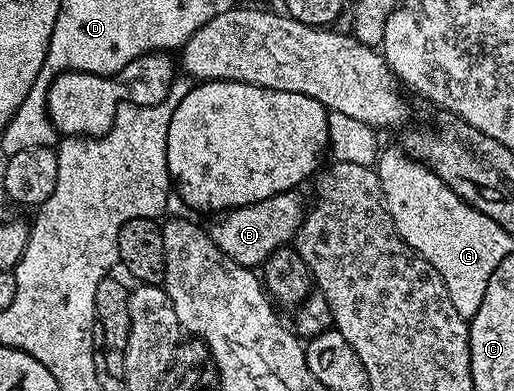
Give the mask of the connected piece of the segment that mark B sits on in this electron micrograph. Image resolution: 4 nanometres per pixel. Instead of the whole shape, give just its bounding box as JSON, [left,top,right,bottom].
[208,192,303,267]

